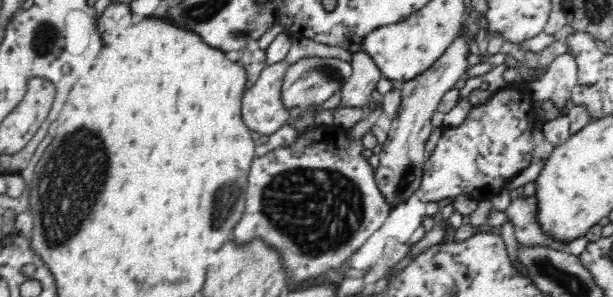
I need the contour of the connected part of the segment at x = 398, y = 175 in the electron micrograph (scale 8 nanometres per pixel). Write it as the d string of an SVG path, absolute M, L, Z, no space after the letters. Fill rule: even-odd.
M461 36L455 38L447 51L431 65L430 69L417 78L401 84L402 103L399 112L391 121L391 129L385 143L376 150L379 165L373 170L377 189L384 199L387 199L385 204L391 208L391 211L403 205L419 189L424 162L428 159L423 146L433 131L432 119L436 117L437 105L441 97L444 97L449 89L454 88L462 73L469 68L465 56L470 53L467 49L468 39L465 40Z

